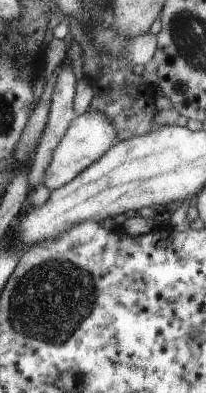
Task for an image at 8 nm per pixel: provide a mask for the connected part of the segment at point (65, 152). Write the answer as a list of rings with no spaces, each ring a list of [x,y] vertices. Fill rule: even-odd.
[[[89,107],[70,123],[66,134],[54,149],[52,162],[47,166],[43,185],[48,187],[50,192],[66,186],[116,145],[118,133],[117,127],[108,116],[98,108]]]

